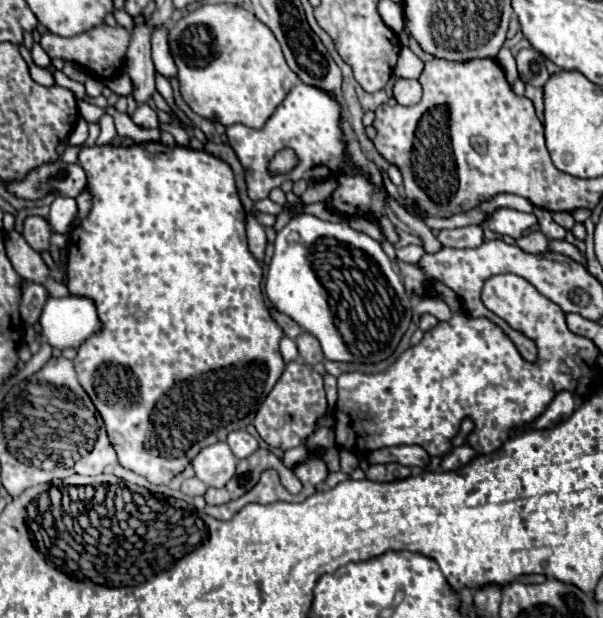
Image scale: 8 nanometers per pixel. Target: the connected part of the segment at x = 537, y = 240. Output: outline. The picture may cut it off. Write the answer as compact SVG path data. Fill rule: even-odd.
M529 232L529 234L521 236L515 244L523 252L529 252L529 254L543 254L547 250L547 238L541 232Z

